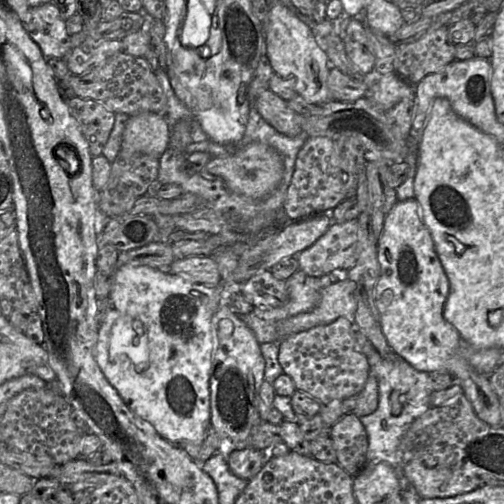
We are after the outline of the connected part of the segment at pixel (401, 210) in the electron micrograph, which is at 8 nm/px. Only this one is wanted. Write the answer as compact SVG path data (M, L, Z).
M415 198L398 201L390 211L378 239L378 262L379 277L375 288L375 303L389 346L418 371L448 372L453 378L458 379L463 394L472 404L477 416L491 426L501 426L499 397L491 387L489 376L479 373L458 353L460 335L455 327L444 319L443 310L449 294L449 280Z

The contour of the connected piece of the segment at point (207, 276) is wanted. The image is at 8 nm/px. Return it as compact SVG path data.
M211 256L176 258L168 272L207 286L216 286L222 281L218 265Z

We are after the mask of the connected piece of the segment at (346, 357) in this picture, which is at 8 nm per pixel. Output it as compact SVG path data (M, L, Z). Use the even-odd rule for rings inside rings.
M339 317L333 322L289 335L278 342L278 360L283 373L291 377L296 390L325 406L334 400L357 396L365 386L370 366L364 354L356 350L351 334L353 320Z

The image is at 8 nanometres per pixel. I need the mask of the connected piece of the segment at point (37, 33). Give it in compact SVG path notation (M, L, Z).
M53 3L30 7L23 25L46 59L66 59L72 50L72 37L67 33L66 21Z

